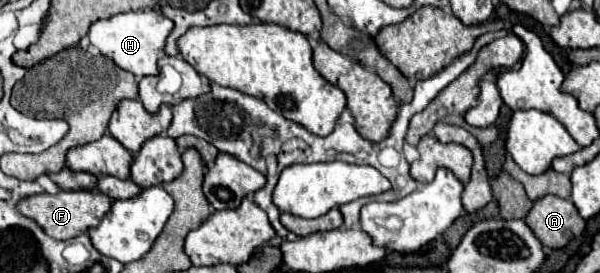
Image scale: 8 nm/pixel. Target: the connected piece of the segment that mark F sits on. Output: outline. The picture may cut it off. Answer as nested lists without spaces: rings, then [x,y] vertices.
[[[60,191],[56,195],[50,193],[40,193],[40,195],[30,195],[26,199],[22,199],[16,209],[34,219],[46,235],[50,235],[52,239],[74,239],[82,233],[88,231],[88,227],[96,227],[96,223],[100,223],[100,219],[104,217],[104,211],[108,211],[108,207],[112,205],[110,197],[100,193],[100,191]]]

